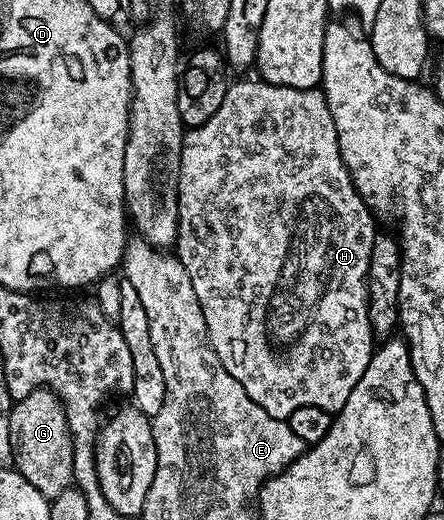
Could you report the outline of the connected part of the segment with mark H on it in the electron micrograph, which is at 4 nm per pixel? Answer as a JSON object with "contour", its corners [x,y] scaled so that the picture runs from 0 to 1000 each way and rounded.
{"contour":[[[588,152],[570,154],[529,154],[505,183],[505,198],[495,198],[493,210],[486,212],[486,221],[477,221],[477,229],[468,229],[468,237],[459,237],[439,248],[419,248],[410,258],[410,319],[405,321],[405,352],[401,354],[396,492],[408,502],[414,521],[423,521],[423,537],[432,537],[432,560],[441,560],[441,575],[450,575],[450,598],[459,598],[459,621],[468,629],[473,665],[486,675],[486,683],[495,690],[495,698],[514,713],[514,721],[523,721],[523,729],[532,729],[532,737],[541,737],[541,744],[550,744],[550,752],[559,752],[563,765],[586,783],[595,783],[595,790],[604,790],[604,798],[615,802],[651,806],[658,790],[667,790],[667,783],[721,783],[750,798],[768,790],[775,775],[784,775],[784,760],[793,760],[793,744],[802,744],[802,737],[811,737],[811,721],[820,721],[820,713],[833,696],[833,687],[847,669],[847,650],[829,613],[829,552],[824,550],[829,498],[838,490],[838,467],[847,454],[847,438],[842,440],[847,419],[820,390],[815,377],[802,367],[802,360],[788,342],[788,331],[779,327],[779,315],[766,298],[757,237],[748,229],[748,213],[739,213],[734,185],[727,183],[723,169],[669,171],[667,167],[631,167],[628,163],[606,163]]]}

